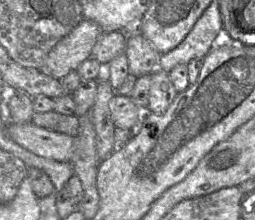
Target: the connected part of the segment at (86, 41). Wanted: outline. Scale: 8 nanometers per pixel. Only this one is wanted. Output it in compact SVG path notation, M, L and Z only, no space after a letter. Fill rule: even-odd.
M83 19L51 49L39 70L62 80L71 71L76 71L83 61L90 58L92 48L102 33L99 24Z

